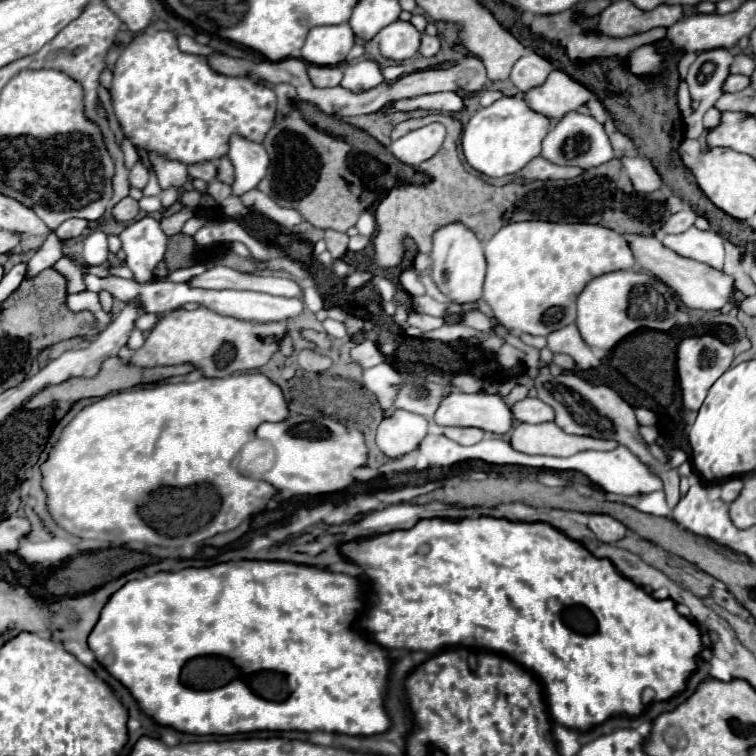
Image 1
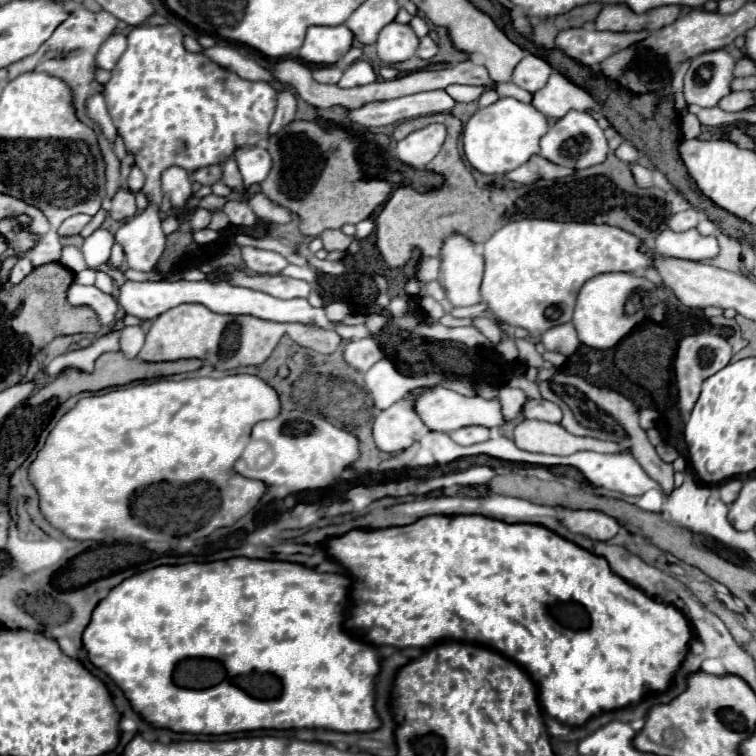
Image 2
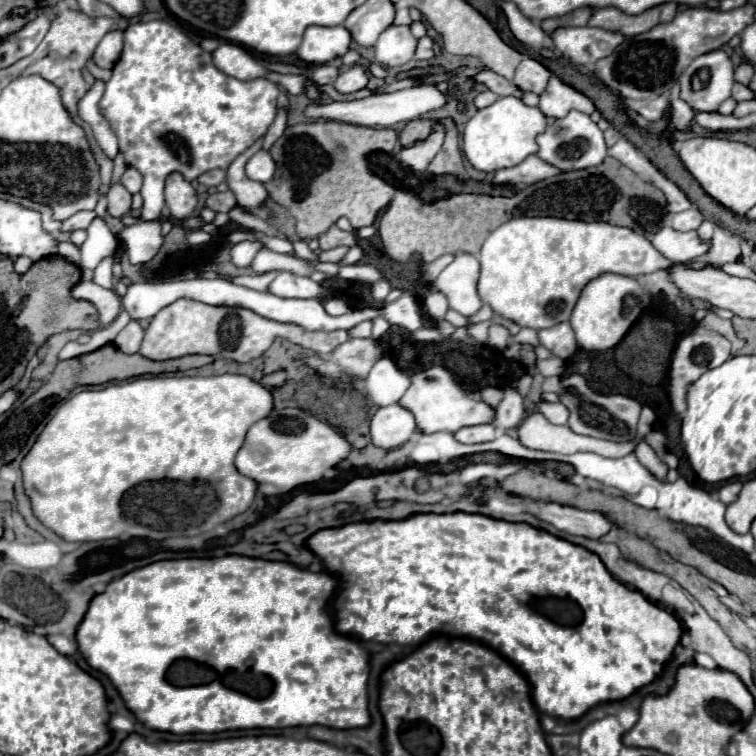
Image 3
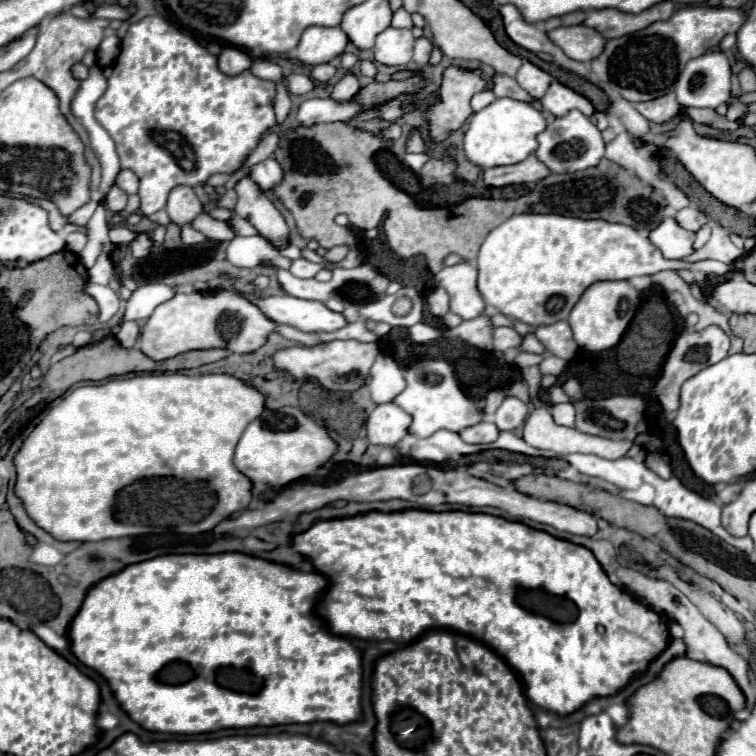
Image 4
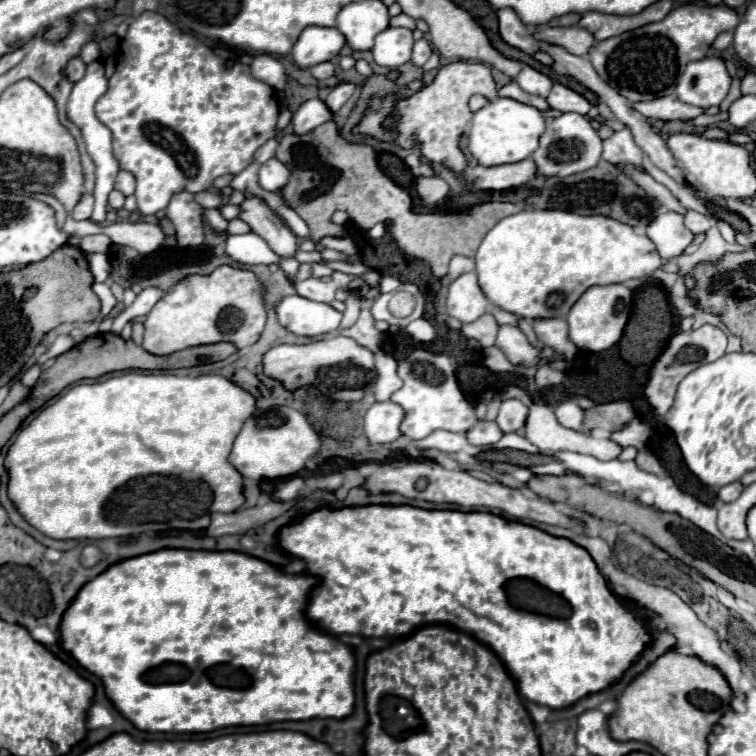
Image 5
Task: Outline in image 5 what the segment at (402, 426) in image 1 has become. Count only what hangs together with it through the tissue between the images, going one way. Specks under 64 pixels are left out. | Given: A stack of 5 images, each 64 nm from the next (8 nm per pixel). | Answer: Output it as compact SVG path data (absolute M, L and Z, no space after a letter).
M376 402L368 412L366 412L366 418L364 418L364 432L366 432L366 438L372 442L372 444L390 444L394 440L398 440L402 436L400 432L400 424L404 422L404 410L394 404L394 402Z

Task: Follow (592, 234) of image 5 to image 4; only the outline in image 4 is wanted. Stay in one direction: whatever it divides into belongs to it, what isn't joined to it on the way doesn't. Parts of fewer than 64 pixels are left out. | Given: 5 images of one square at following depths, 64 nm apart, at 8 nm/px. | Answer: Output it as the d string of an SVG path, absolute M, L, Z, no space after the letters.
M518 214L502 222L484 240L476 266L480 272L478 290L484 302L504 316L530 326L550 326L566 320L582 292L598 280L630 280L660 270L690 270L700 276L738 272L736 266L714 260L666 260L632 226L552 214Z

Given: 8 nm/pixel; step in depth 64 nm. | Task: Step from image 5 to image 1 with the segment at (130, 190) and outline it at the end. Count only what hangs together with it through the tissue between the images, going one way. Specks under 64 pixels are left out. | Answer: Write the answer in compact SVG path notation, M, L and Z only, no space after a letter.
M136 162L130 172L130 184L142 190L148 184L148 176L150 176L150 168L144 162Z

